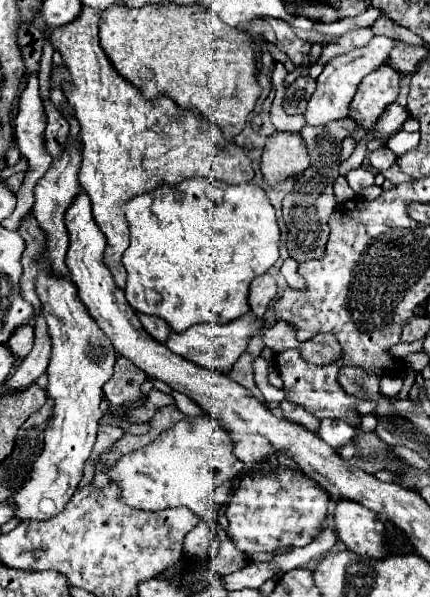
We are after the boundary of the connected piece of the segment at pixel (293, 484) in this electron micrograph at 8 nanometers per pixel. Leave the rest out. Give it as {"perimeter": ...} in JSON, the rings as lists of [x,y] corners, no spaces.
{"perimeter":[[[289,468],[255,470],[239,478],[231,502],[225,510],[229,518],[229,538],[247,556],[255,552],[273,552],[277,548],[307,546],[319,532],[321,522],[327,518],[329,496],[313,484],[303,472]]]}

